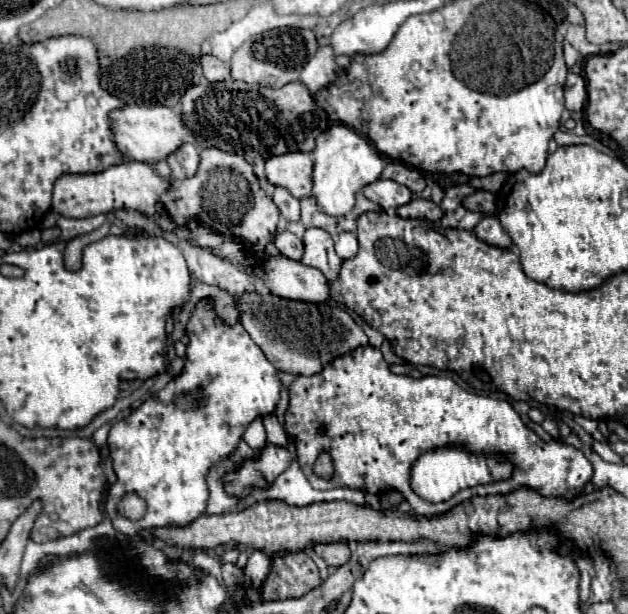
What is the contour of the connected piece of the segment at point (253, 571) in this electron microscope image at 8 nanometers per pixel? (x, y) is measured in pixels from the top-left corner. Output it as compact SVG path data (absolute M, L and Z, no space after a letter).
M259 550L249 556L249 562L247 562L247 566L245 566L245 572L247 572L247 576L249 576L249 582L251 582L255 588L263 584L265 576L267 576L267 572L269 572L269 564L271 564L271 558L267 558L267 556L265 556L263 552L259 552Z

